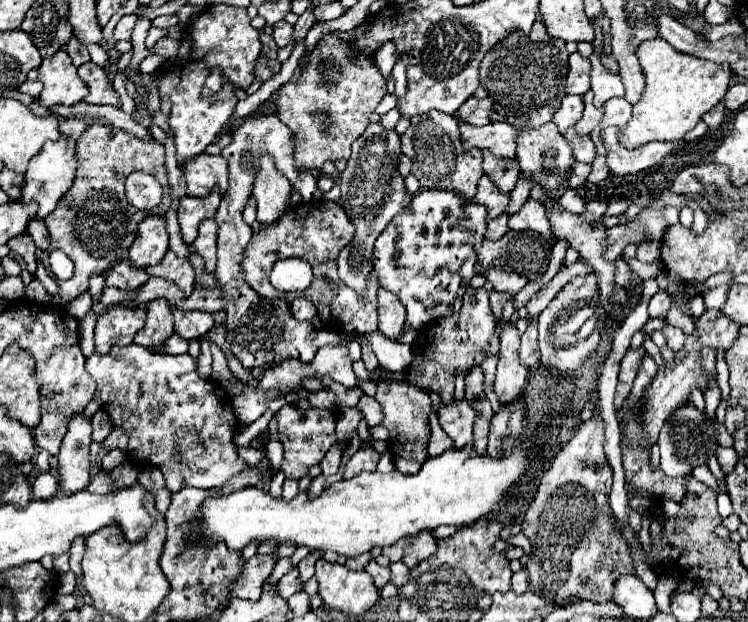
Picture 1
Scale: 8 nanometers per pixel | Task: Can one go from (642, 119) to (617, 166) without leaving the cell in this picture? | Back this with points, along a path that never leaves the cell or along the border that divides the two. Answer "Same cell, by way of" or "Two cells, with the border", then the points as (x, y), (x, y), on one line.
Two cells, with the border (620, 128), (621, 144), (624, 144), (627, 148), (630, 149), (635, 149), (639, 146), (644, 146), (645, 144), (654, 141), (672, 142), (675, 144)

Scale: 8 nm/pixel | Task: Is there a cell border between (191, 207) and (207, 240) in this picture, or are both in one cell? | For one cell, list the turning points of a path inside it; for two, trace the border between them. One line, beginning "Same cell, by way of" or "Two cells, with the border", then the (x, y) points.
Two cells, with the border (191, 245), (197, 239), (198, 227), (205, 220), (214, 219)

